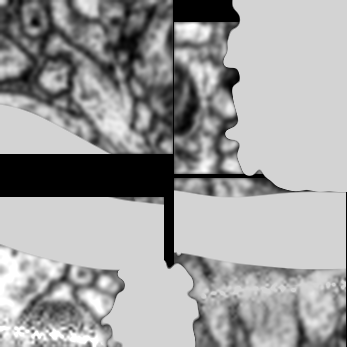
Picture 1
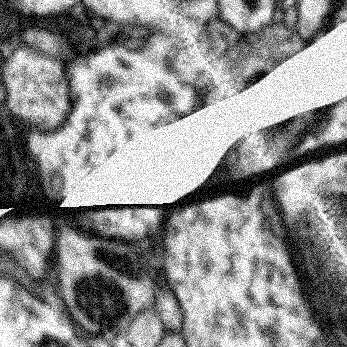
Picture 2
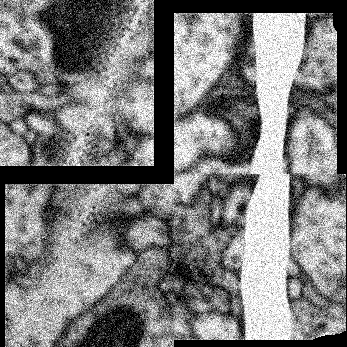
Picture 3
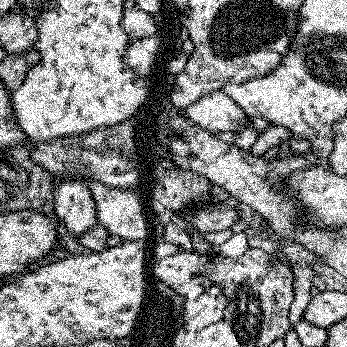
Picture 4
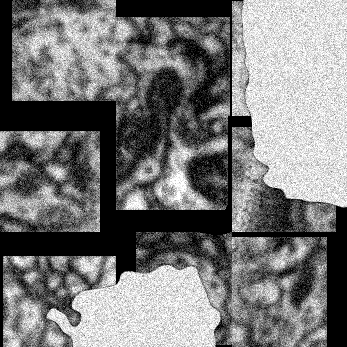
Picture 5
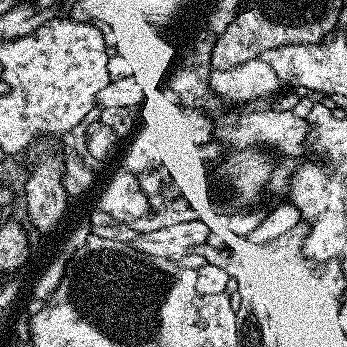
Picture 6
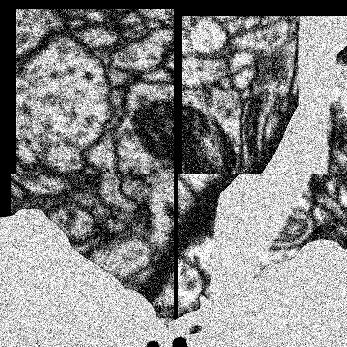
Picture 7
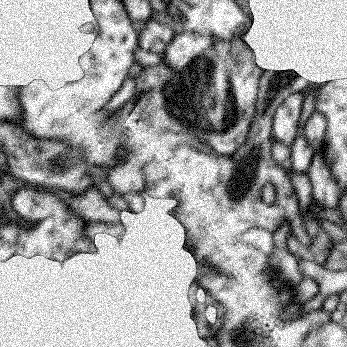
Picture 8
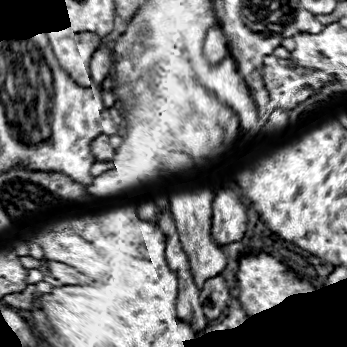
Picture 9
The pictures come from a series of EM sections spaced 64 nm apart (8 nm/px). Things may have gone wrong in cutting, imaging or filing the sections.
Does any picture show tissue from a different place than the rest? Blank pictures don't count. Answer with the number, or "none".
2

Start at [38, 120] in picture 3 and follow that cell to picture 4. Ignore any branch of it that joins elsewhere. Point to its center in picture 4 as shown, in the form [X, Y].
[216, 239]

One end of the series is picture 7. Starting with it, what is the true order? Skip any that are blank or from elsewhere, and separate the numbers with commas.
7, 8, 5, 9, 1, 4, 6, 3

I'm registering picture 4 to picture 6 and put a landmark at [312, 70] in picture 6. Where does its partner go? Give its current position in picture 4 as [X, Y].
[273, 101]

